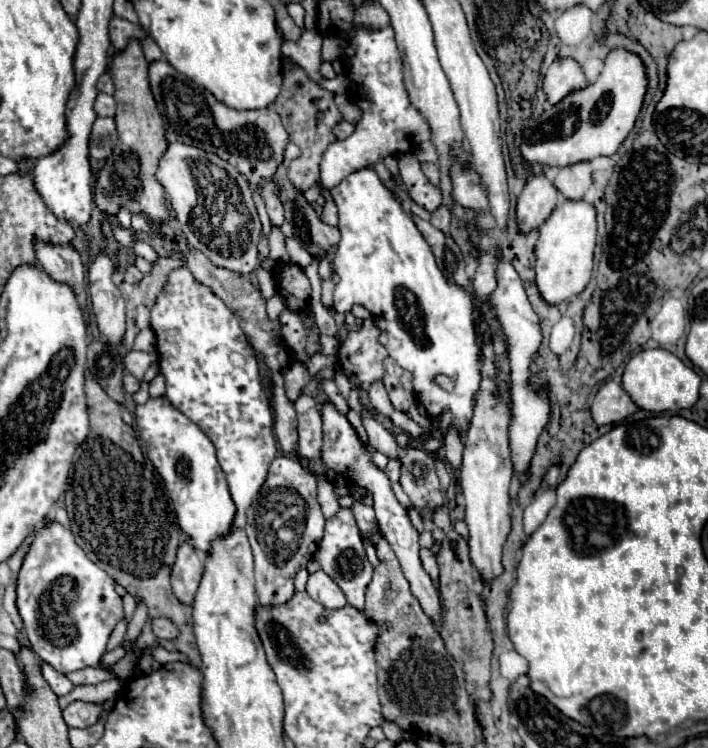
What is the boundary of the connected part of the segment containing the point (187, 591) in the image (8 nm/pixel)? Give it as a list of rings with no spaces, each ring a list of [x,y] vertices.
[[[186,540],[178,546],[176,562],[172,566],[172,590],[184,604],[192,604],[196,588],[204,572],[202,554]]]

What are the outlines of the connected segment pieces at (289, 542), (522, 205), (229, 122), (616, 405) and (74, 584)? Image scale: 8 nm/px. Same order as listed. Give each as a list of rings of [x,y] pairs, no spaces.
[[[278,456],[270,464],[268,480],[258,492],[256,502],[248,510],[246,518],[246,534],[254,552],[254,572],[256,572],[256,594],[258,602],[264,608],[286,604],[294,594],[294,576],[300,568],[306,568],[308,560],[314,556],[318,542],[324,534],[324,516],[320,512],[320,504],[316,500],[316,478],[314,474],[302,466],[302,462],[294,456]]]
[[[544,174],[530,178],[516,204],[518,230],[526,234],[540,228],[554,212],[558,200],[562,200],[560,192],[548,182],[548,178],[544,178]]]
[[[166,60],[150,62],[148,76],[168,140],[180,140],[184,144],[212,152],[222,160],[228,160],[248,180],[262,223],[262,233],[268,237],[271,222],[263,198],[258,194],[258,182],[264,176],[272,176],[278,164],[284,160],[282,154],[288,144],[288,132],[284,130],[280,116],[272,110],[272,106],[260,110],[234,110],[218,102],[206,88],[202,88],[188,76],[176,72]]]
[[[606,382],[594,396],[590,412],[596,424],[614,424],[624,420],[626,416],[634,414],[638,406],[632,402],[632,398],[622,390],[616,382]]]
[[[56,520],[38,528],[24,556],[16,590],[16,606],[32,650],[62,674],[96,666],[110,632],[124,618],[122,598],[114,586],[116,582],[84,554],[68,528]]]

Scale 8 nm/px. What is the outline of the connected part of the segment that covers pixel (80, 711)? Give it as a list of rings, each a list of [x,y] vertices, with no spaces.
[[[72,702],[64,710],[64,720],[72,728],[90,728],[102,718],[102,704],[90,704],[90,702]]]

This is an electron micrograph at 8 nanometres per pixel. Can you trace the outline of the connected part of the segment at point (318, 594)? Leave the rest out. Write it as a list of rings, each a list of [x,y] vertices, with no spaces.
[[[322,570],[310,574],[308,584],[306,584],[306,592],[318,600],[320,604],[324,604],[326,608],[342,608],[346,604],[346,596],[344,592],[338,588],[338,584],[324,574]]]

